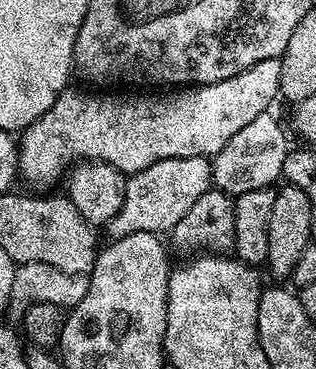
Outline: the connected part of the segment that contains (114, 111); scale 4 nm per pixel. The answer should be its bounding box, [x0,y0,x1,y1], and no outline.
[17,59,281,189]

